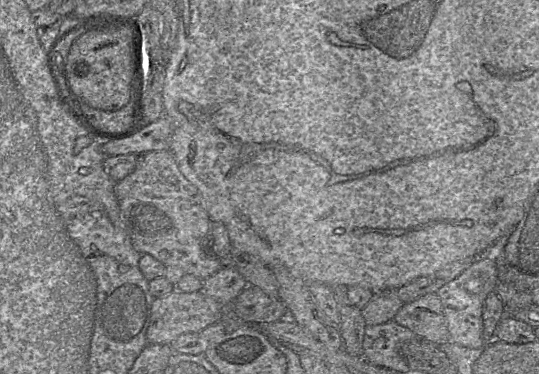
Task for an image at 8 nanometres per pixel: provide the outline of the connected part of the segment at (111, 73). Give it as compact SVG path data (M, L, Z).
M107 20L109 24L90 29L72 44L65 63L71 93L87 106L119 110L137 98L138 72L136 37L128 20Z

